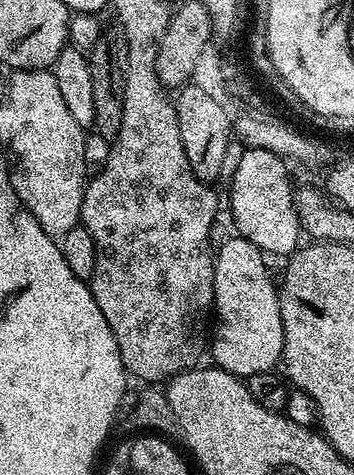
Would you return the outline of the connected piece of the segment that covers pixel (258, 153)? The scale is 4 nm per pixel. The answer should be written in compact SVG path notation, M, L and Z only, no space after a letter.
M246 147L243 155L239 157L238 164L234 167L234 176L230 179L230 215L234 218L234 227L239 236L252 245L256 245L267 256L283 255L289 257L298 250L300 240L304 232L294 204L295 188L290 187L290 171L287 160L281 155L270 153L268 149L256 149L255 147Z

